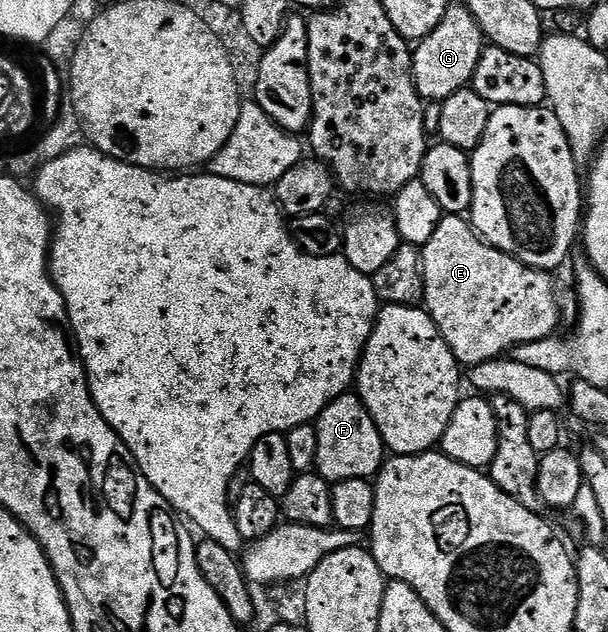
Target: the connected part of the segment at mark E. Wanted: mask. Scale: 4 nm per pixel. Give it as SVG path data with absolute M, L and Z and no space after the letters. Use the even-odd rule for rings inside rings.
M443 215L440 226L436 226L436 234L432 234L421 249L424 307L432 322L436 322L459 365L473 366L497 360L505 357L515 344L546 340L559 331L560 295L554 289L554 280L550 277L553 275L541 268L529 268L507 252L493 248L474 231L469 219Z

